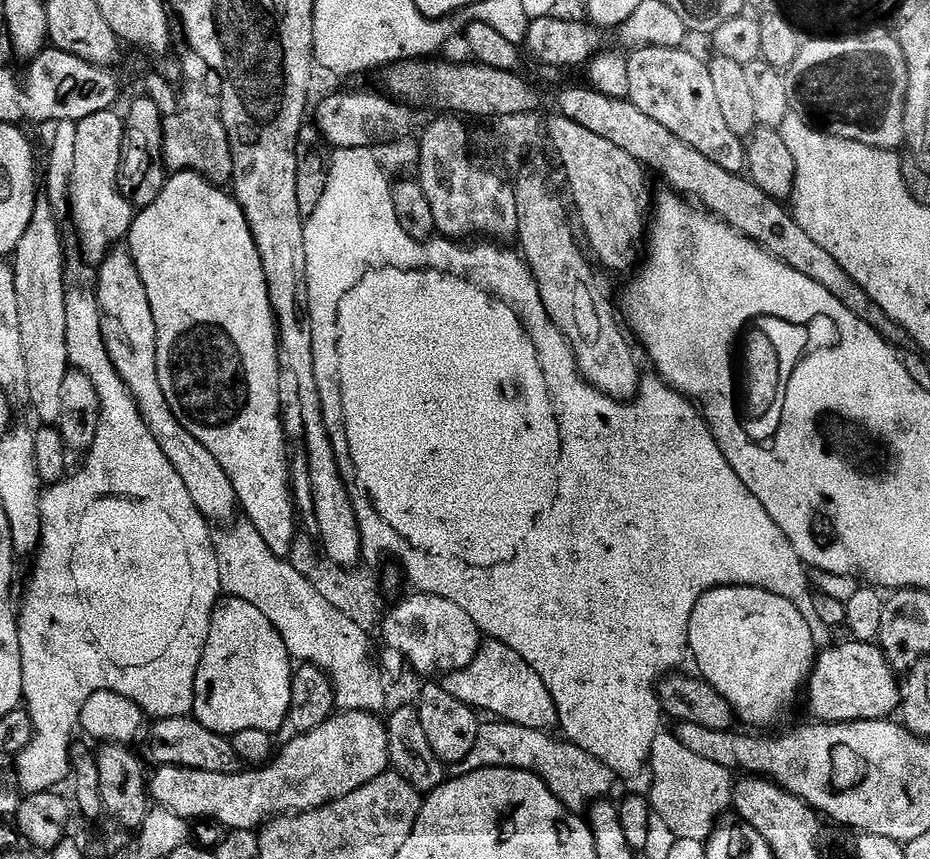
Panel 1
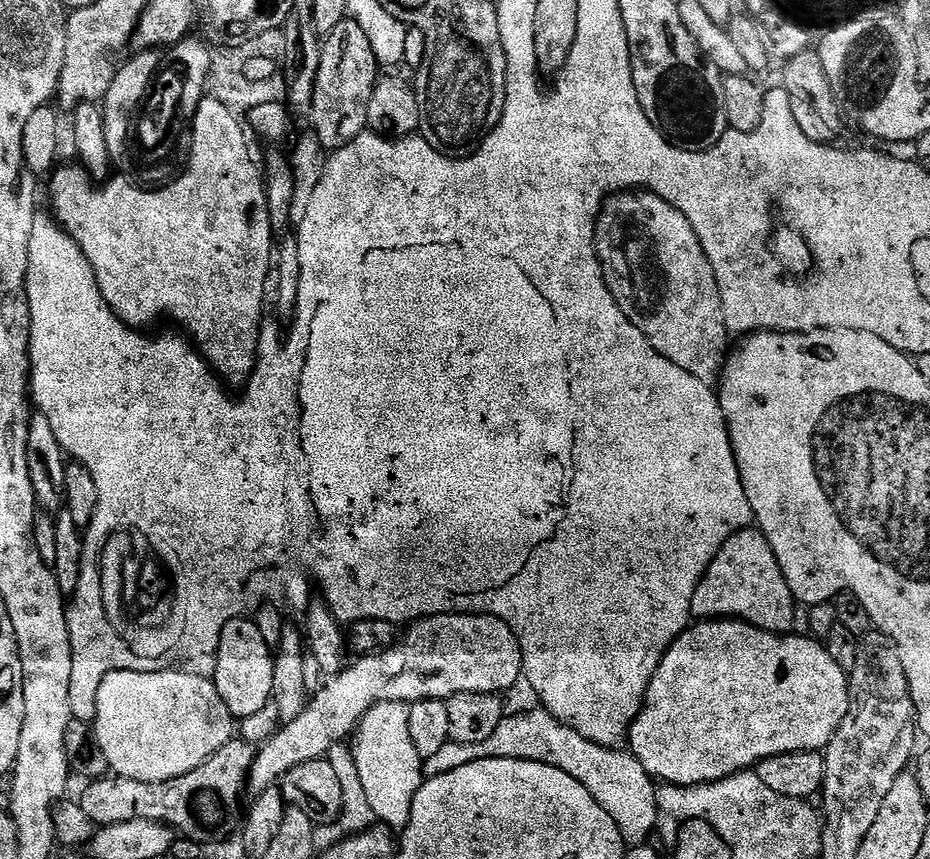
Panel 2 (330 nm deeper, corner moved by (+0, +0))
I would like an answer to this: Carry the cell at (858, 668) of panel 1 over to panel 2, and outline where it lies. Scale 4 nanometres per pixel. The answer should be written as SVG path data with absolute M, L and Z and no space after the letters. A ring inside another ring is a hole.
M713 618L693 623L668 647L658 670L654 670L654 678L650 678L650 686L644 695L644 707L636 715L626 741L632 755L638 758L638 762L642 762L642 766L653 781L678 786L713 784L722 778L733 776L735 772L751 769L760 760L770 758L772 755L782 755L787 752L820 752L827 748L838 726L842 726L842 722L850 716L852 706L850 676L842 670L842 666L838 666L838 662L834 662L834 658L830 658L827 647L819 639L796 635L767 632L750 626L742 620Z

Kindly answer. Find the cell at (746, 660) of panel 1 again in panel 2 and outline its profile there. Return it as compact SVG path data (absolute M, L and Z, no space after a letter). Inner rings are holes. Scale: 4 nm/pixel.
M755 527L741 528L732 535L710 562L707 574L694 590L692 614L697 621L713 618L742 620L744 623L767 632L788 634L796 624L798 601L774 558L770 542Z

